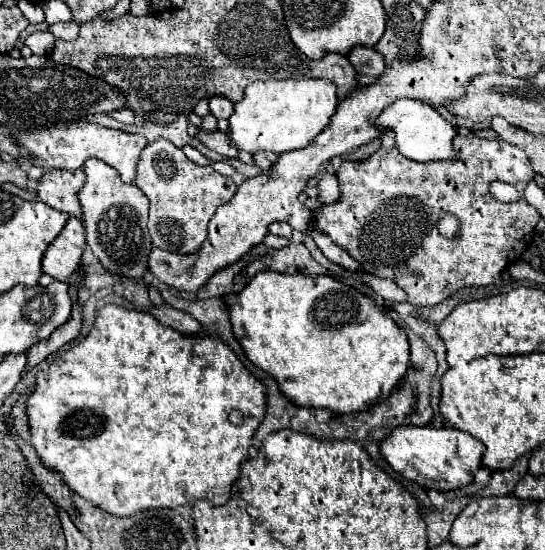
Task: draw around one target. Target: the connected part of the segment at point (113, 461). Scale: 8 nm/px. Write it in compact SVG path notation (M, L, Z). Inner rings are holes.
M106 305L98 311L90 333L78 345L72 345L70 349L62 351L54 361L50 361L46 369L38 371L36 389L30 395L26 405L28 405L28 425L32 431L32 447L40 455L42 463L58 471L68 483L68 487L76 491L80 497L92 501L94 505L102 507L112 515L128 517L144 509L152 509L152 507L174 509L178 505L194 503L198 499L208 499L214 505L224 505L230 499L232 485L238 479L238 469L242 461L250 457L248 449L252 447L252 437L266 417L266 395L268 395L268 387L242 365L242 361L230 351L230 347L216 333L206 331L206 333L196 333L194 337L186 337L184 333L178 333L176 329L170 329L158 323L146 311L126 309L120 305ZM234 409L242 411L244 415L242 425L230 423L228 415Z

